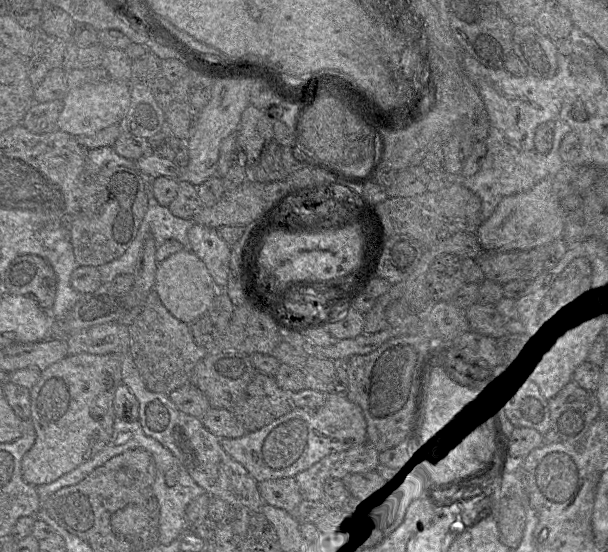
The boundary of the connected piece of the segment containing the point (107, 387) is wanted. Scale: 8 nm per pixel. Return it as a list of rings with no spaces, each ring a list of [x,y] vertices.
[[[86,352],[78,353],[75,355],[66,356],[63,359],[60,359],[56,362],[49,364],[40,374],[39,379],[30,389],[30,401],[31,401],[31,416],[30,420],[33,424],[35,430],[35,442],[33,446],[24,454],[21,462],[21,474],[23,479],[34,486],[40,486],[43,484],[51,483],[61,476],[69,473],[82,463],[86,462],[92,458],[97,452],[102,450],[108,443],[112,430],[113,430],[113,421],[115,418],[115,413],[113,409],[113,399],[116,388],[122,383],[122,374],[121,374],[121,362],[117,354],[90,354]]]

